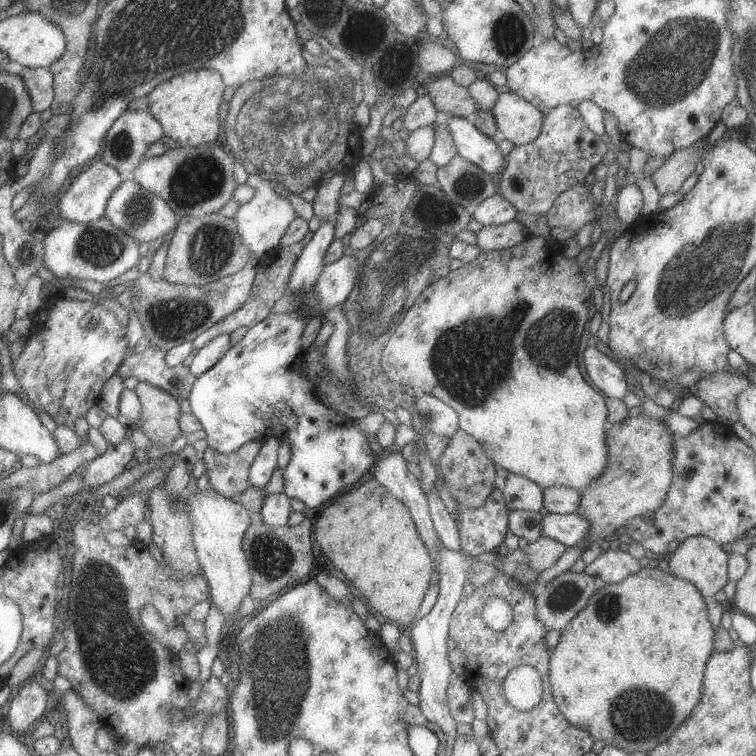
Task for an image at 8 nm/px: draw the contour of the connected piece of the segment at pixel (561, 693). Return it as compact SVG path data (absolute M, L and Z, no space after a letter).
M643 567L638 574L627 576L624 580L616 583L606 583L597 592L590 596L588 604L584 610L580 610L572 620L570 620L566 630L560 636L559 643L551 651L549 662L549 682L551 691L562 716L573 724L574 727L590 732L595 740L604 740L606 745L614 745L629 752L648 752L658 746L660 742L666 742L680 728L680 724L690 716L696 704L702 698L704 684L704 672L706 662L710 660L714 652L714 632L713 624L708 616L706 598L688 580L682 580L674 574L665 574L658 567Z

